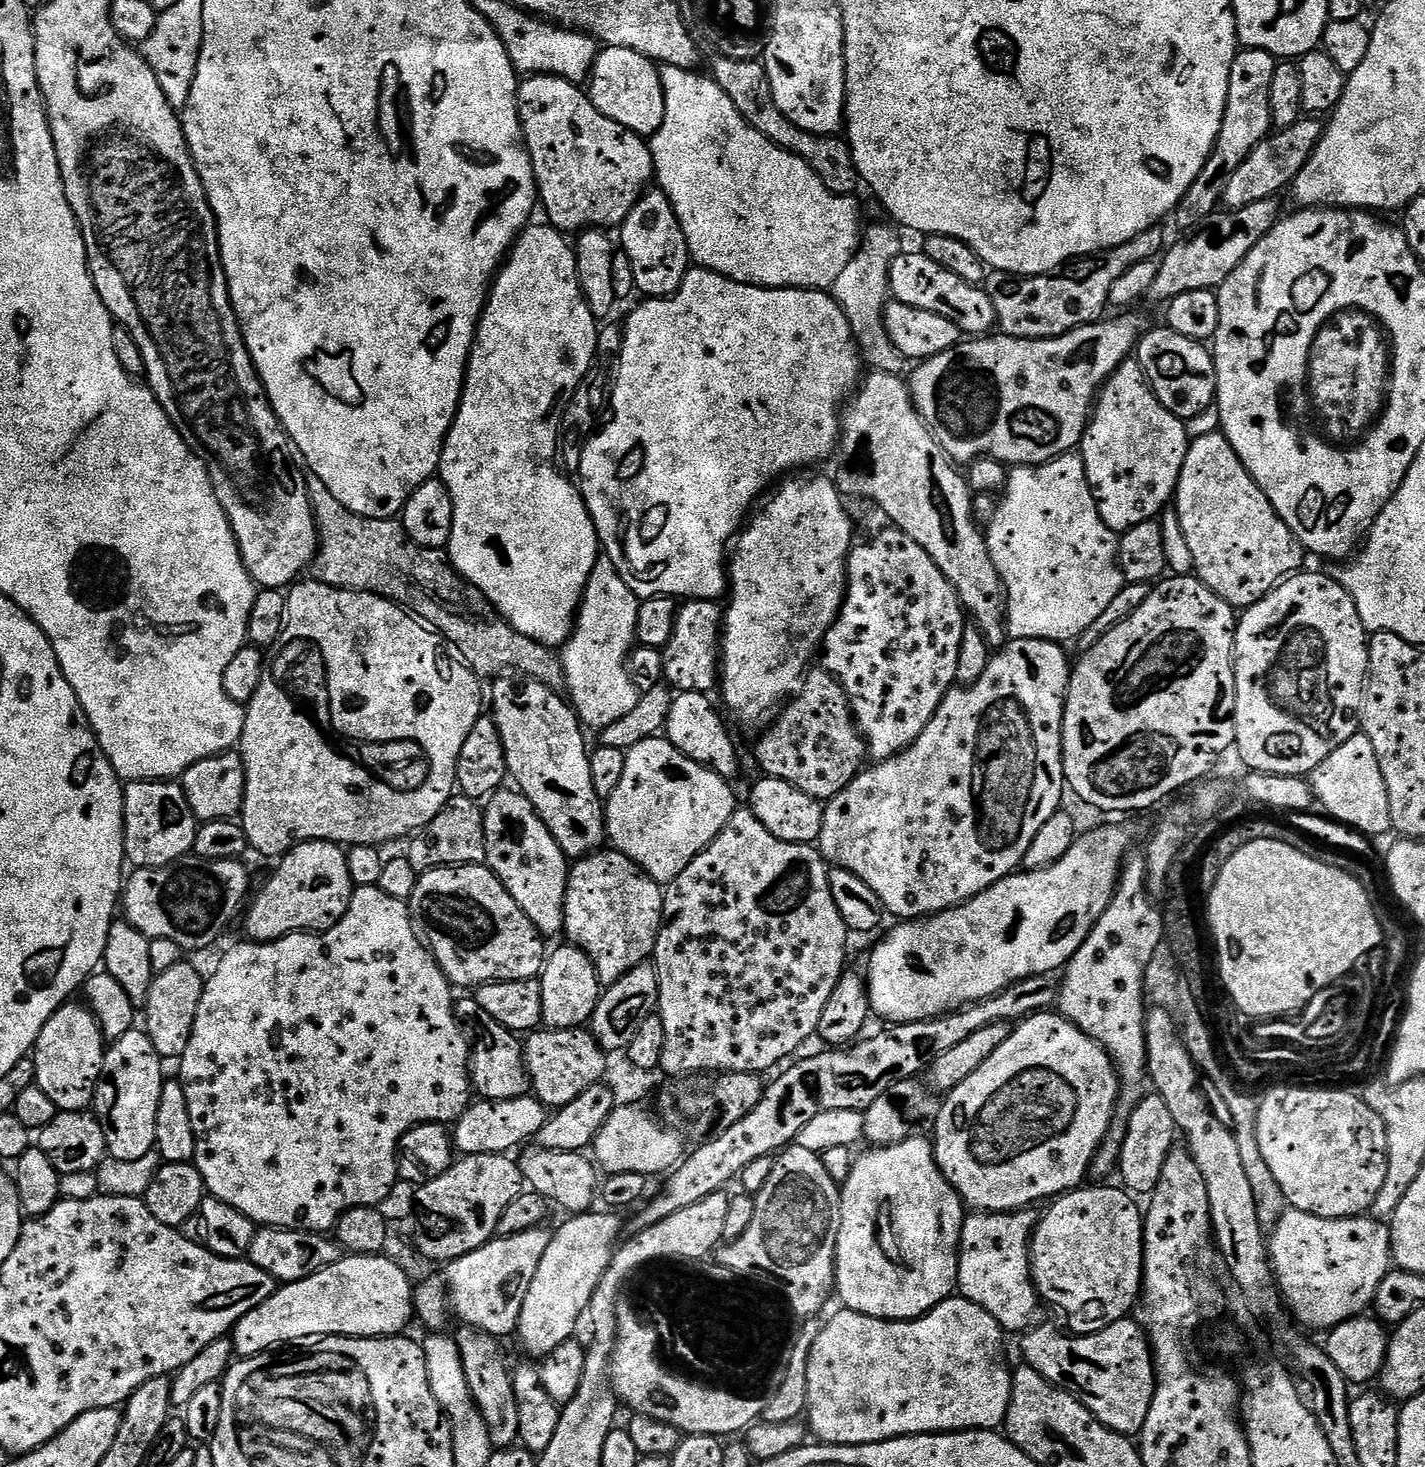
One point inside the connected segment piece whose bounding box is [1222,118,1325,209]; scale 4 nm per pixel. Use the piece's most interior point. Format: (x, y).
(1273, 164)

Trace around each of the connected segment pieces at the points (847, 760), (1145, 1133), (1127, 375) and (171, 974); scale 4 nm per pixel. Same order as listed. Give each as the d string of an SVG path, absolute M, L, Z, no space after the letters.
M809 671L795 695L779 709L776 718L777 720L765 730L764 737L756 744L756 760L760 763L764 776L790 782L790 786L798 786L798 790L810 794L815 800L827 802L842 790L846 790L846 786L850 786L852 779L860 775L865 767L866 744L856 729L856 721L852 719L848 695L829 672Z
M1155 1094L1145 1095L1130 1114L1128 1129L1122 1142L1118 1176L1124 1179L1123 1187L1137 1197L1147 1197L1152 1193L1158 1186L1158 1178L1162 1178L1162 1166L1177 1140L1178 1129L1174 1122L1174 1114L1170 1114L1166 1102L1162 1102L1162 1098Z
M1130 358L1121 363L1099 391L1078 449L1095 499L1095 511L1109 529L1123 534L1126 529L1155 519L1171 503L1189 443L1185 421L1178 419L1158 402L1139 363Z
M189 962L170 966L170 970L159 973L150 986L148 1003L142 1008L142 1024L150 1042L154 1042L156 1055L165 1061L175 1061L184 1055L194 1030L194 1018L198 1014L198 1002L202 1002L205 977Z

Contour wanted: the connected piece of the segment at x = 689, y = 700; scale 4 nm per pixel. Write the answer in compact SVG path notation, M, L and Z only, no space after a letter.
M702 692L679 693L668 711L666 738L682 754L686 754L686 758L706 766L722 777L732 778L740 768L740 760L736 757L736 744L732 741L723 718L716 713L715 706L708 699Z

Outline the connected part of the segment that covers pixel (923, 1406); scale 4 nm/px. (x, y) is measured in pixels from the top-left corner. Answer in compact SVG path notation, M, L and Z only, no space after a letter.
M956 1294L931 1308L925 1316L916 1320L879 1320L861 1312L840 1310L837 1316L823 1321L818 1338L810 1350L810 1358L806 1366L806 1390L808 1391L808 1407L806 1424L817 1441L822 1444L873 1444L886 1442L899 1436L932 1436L936 1432L967 1432L969 1430L996 1430L1001 1427L1010 1406L1010 1390L1012 1389L1012 1372L1004 1365L1005 1333L1000 1323L982 1306L964 1299Z

